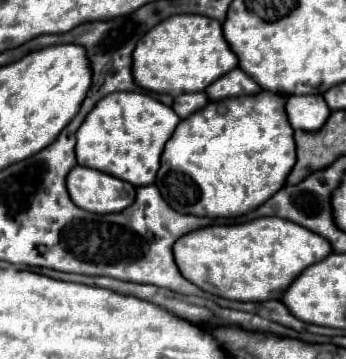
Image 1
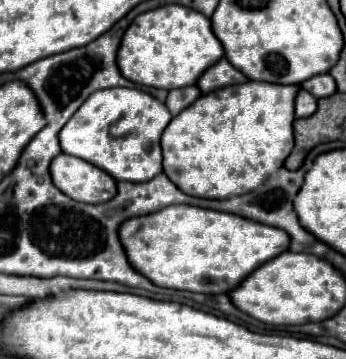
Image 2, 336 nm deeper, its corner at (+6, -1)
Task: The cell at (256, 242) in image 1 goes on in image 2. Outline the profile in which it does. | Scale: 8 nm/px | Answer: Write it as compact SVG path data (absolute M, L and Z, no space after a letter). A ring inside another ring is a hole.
M184 204L128 220L120 226L120 240L132 266L156 286L202 294L228 294L260 264L290 250L290 236L280 228Z

